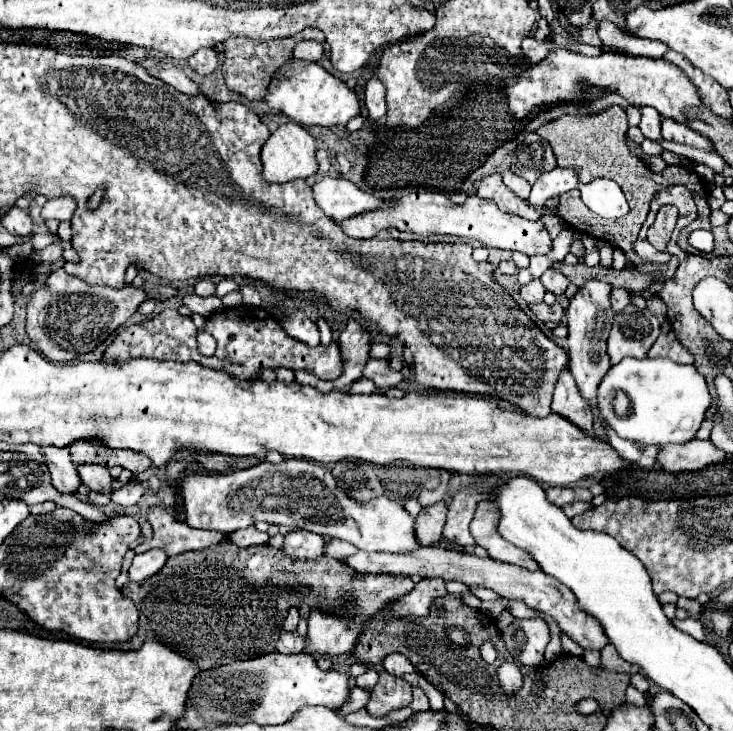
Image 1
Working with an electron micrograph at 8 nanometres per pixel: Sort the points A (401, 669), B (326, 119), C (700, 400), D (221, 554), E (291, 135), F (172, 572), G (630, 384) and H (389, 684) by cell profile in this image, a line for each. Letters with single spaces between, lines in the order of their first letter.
A
B
C G
D F
E
H

